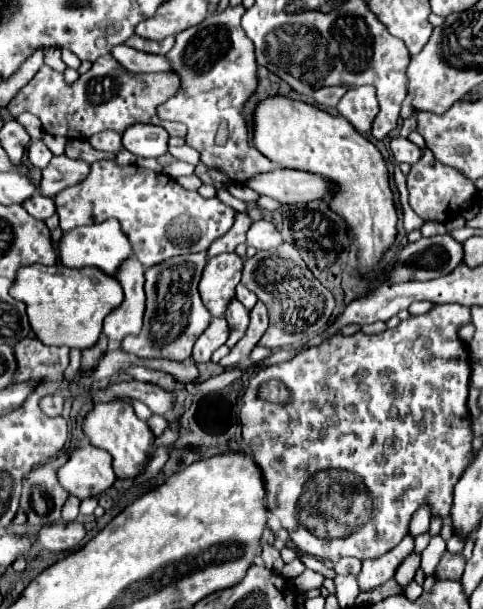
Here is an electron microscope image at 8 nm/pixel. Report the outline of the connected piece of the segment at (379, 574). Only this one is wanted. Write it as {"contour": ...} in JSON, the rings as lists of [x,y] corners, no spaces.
{"contour":[[[407,535],[397,547],[393,547],[389,553],[375,557],[375,559],[367,559],[363,561],[363,569],[357,577],[359,589],[369,591],[377,585],[383,585],[385,581],[393,579],[397,567],[401,565],[401,561],[413,551],[413,539]]]}

